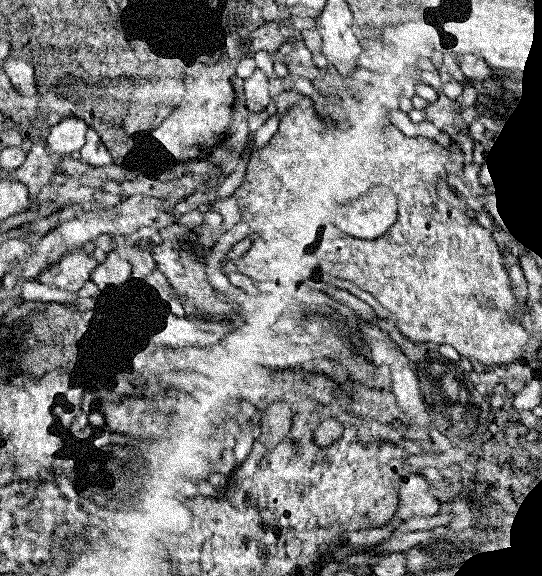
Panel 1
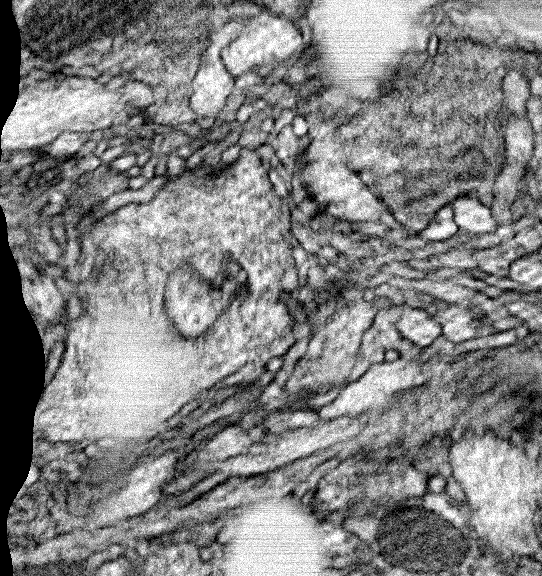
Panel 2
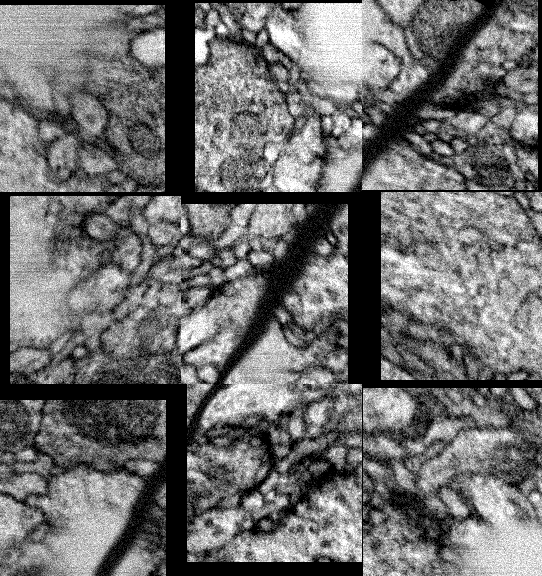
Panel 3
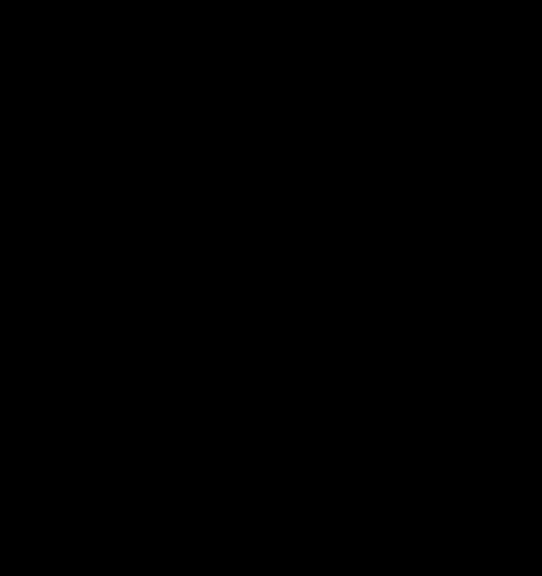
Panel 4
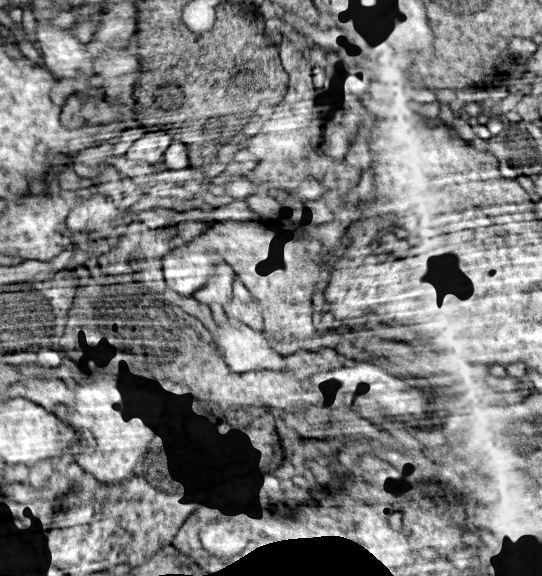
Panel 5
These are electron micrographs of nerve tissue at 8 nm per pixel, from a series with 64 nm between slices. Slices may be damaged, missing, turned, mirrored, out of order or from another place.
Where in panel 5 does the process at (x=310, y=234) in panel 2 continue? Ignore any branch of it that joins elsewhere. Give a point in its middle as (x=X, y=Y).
(x=342, y=174)

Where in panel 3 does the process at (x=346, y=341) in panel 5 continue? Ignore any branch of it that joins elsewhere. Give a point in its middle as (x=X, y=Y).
(x=340, y=360)

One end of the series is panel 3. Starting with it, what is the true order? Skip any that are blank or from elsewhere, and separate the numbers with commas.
3, 5, 2, 1

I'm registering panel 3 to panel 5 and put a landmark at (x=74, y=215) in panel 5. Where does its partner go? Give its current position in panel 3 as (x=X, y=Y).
(x=78, y=288)

